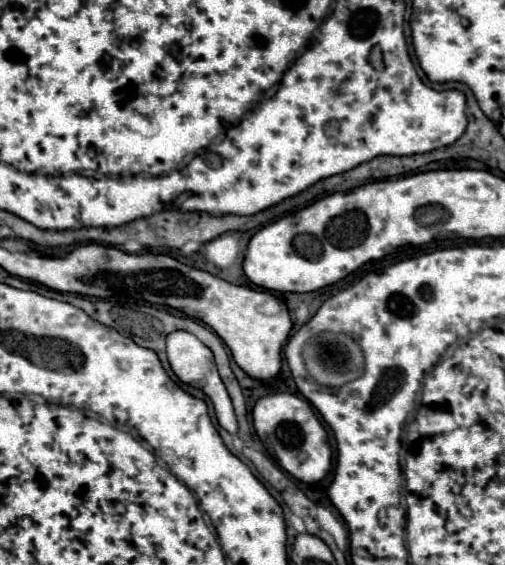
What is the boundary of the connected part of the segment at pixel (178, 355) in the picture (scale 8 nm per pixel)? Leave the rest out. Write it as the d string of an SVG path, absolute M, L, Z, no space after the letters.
M173 331L167 337L167 357L169 357L171 369L179 377L179 381L201 389L213 401L213 407L215 407L215 413L217 413L217 423L225 431L235 435L237 433L237 419L235 419L233 405L231 405L231 399L227 395L227 389L225 389L225 385L223 385L223 381L221 381L221 377L215 369L215 359L211 357L211 349L207 349L207 345L203 345L195 335L191 335L187 331Z

